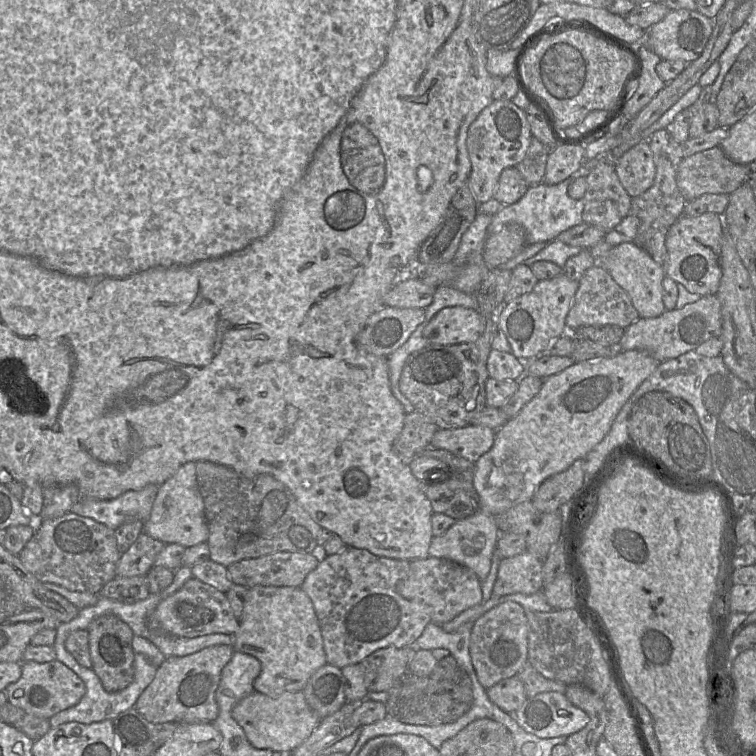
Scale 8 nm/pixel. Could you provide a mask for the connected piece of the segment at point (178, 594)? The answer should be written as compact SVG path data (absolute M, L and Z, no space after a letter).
M195 577L163 599L148 615L147 627L155 635L195 638L221 633L234 636L239 620L234 616L226 594Z

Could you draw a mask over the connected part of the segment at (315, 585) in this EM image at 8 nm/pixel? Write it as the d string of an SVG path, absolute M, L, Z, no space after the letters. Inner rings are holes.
M346 546L342 551L336 554L327 555L324 560L319 561L317 567L306 576L300 588L309 596L309 598L313 603L315 613L321 629L327 663L339 669L342 669L348 665L361 663L367 656L369 656L370 654L381 648L391 646L398 648L415 646L416 640L421 636L426 625L429 622L431 622L432 608L419 600L408 600L402 597L397 592L396 585L398 581L400 581L401 579L405 578L408 575L409 569L410 569L409 560L381 557L374 555L373 553L369 552L366 549L360 549L351 546Z

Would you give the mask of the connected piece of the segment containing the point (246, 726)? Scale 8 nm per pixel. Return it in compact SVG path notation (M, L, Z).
M253 691L233 707L232 717L241 726L252 746L284 754L290 754L300 746L321 720L307 703L302 691L284 692L278 697Z

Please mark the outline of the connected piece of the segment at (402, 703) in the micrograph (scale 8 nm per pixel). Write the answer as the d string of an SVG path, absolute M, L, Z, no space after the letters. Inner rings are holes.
M449 654L437 661L428 676L420 677L404 672L388 691L387 714L394 719L413 725L435 726L451 723L462 717L473 705L473 686L465 668Z

